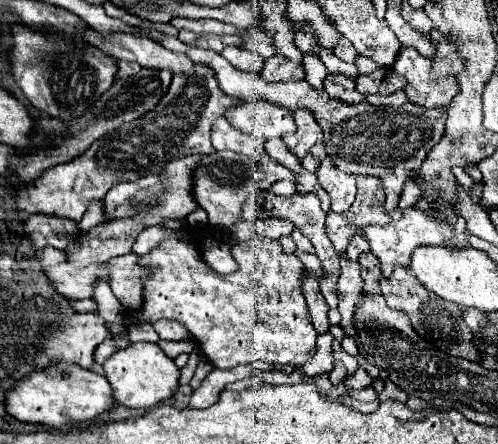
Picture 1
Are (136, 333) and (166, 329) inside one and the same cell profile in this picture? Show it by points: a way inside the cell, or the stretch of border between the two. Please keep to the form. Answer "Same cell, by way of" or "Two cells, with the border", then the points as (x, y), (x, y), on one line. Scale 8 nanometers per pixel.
Two cells, with the border (153, 325), (154, 330), (156, 330), (156, 334), (160, 336), (160, 339)

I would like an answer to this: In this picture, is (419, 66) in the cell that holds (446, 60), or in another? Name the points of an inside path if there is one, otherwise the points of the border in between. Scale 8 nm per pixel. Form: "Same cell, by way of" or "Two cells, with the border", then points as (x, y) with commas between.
Two cells, with the border (430, 59), (430, 76), (435, 81), (444, 80), (445, 77), (450, 76), (456, 77)

